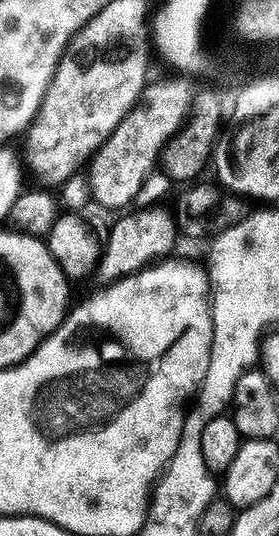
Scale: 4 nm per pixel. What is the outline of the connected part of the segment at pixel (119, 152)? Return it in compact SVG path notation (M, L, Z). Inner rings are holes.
M152 79L143 89L138 104L109 134L109 138L98 148L89 162L91 177L91 199L103 208L123 208L135 204L135 195L160 163L163 147L179 132L191 113L191 99L196 89L191 88L190 79Z

